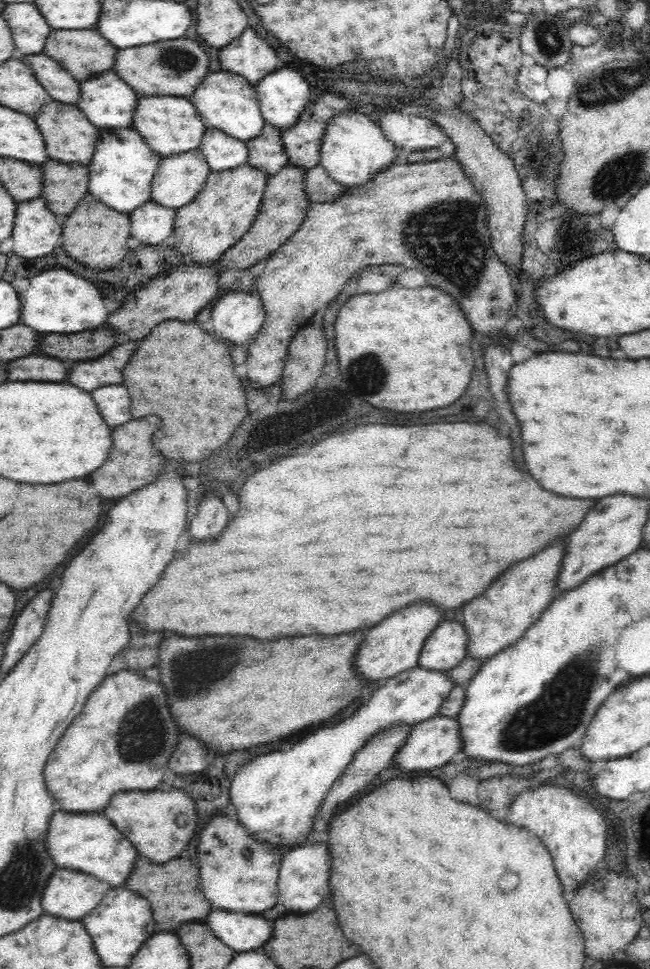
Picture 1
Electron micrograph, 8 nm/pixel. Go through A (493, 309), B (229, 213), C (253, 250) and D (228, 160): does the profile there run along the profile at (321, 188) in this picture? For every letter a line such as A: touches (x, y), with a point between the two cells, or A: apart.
A: touches (334, 200)
B: apart
C: touches (305, 188)
D: apart

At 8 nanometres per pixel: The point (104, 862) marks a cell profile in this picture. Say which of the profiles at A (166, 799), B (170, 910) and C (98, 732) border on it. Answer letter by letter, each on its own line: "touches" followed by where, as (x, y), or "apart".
A: touches (120, 832)
B: touches (131, 870)
C: touches (76, 812)

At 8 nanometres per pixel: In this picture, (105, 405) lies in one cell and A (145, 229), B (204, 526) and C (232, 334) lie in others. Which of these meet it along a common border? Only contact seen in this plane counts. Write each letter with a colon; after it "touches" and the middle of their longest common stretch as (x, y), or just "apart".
A: apart
B: apart
C: apart

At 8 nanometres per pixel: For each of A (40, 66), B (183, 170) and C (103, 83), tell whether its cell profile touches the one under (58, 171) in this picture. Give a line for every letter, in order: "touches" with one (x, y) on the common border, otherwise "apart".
A: apart
B: apart
C: apart

